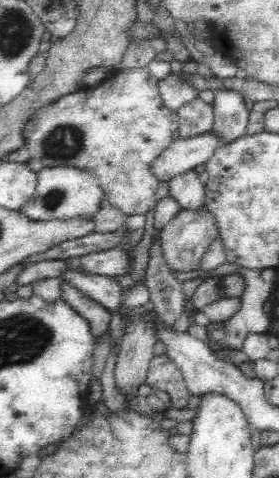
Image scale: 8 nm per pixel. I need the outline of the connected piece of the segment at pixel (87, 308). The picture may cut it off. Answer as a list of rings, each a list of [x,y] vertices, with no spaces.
[[[62,280],[61,290],[63,290],[61,300],[69,305],[69,307],[72,307],[73,311],[76,311],[81,314],[81,317],[85,318],[89,328],[91,328],[94,344],[98,343],[110,331],[112,314],[102,305],[81,295],[74,287],[67,285]]]

